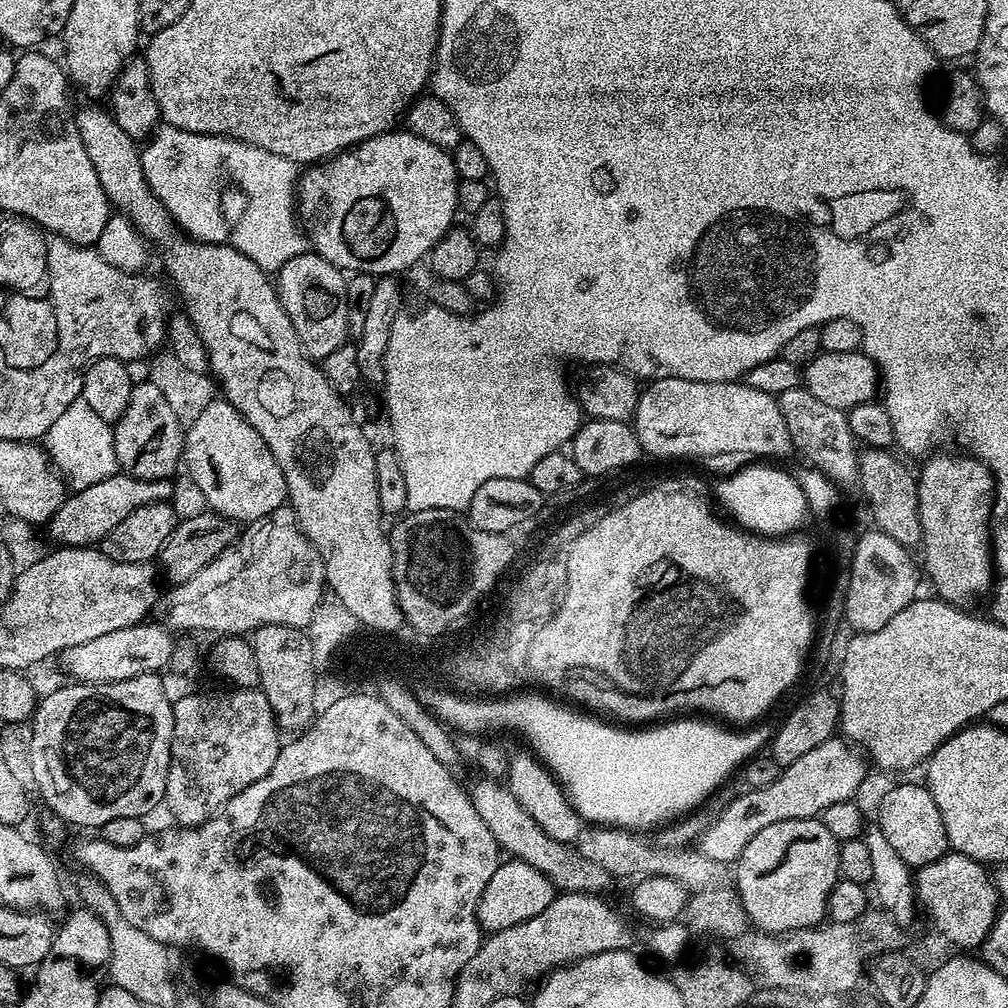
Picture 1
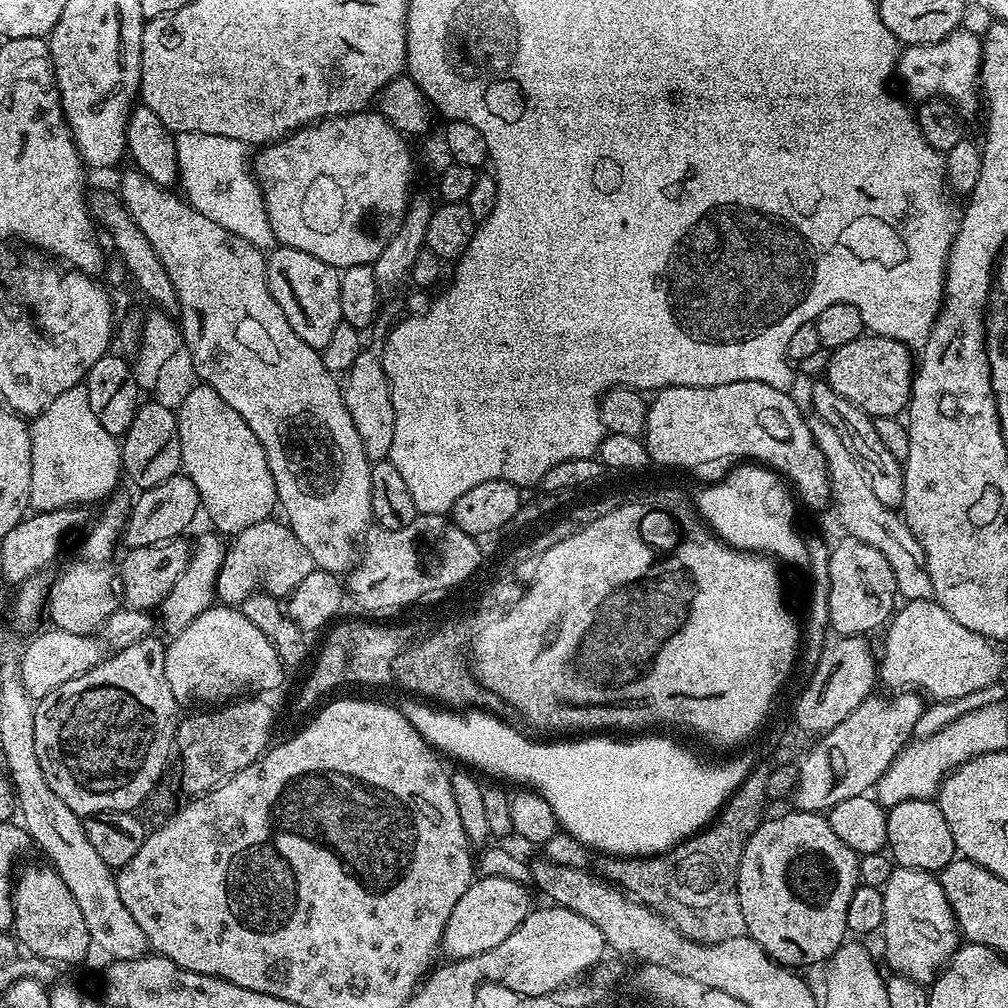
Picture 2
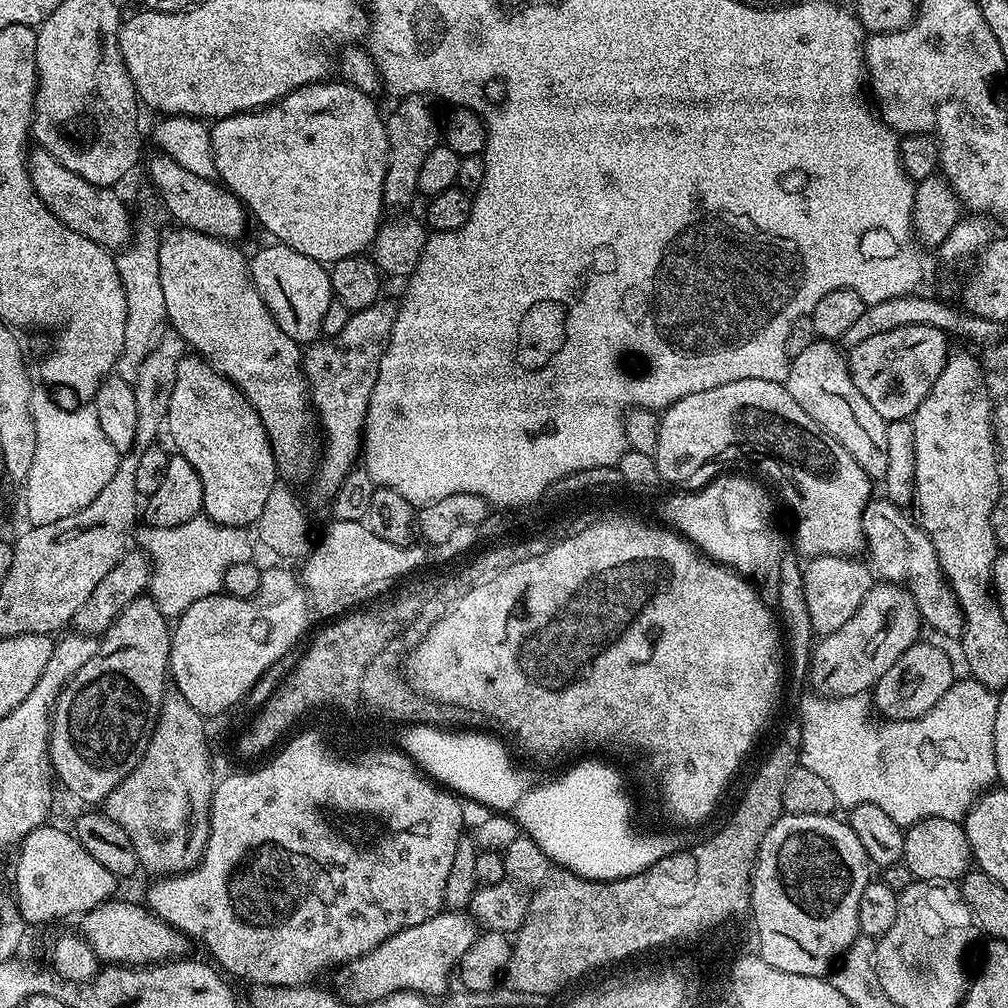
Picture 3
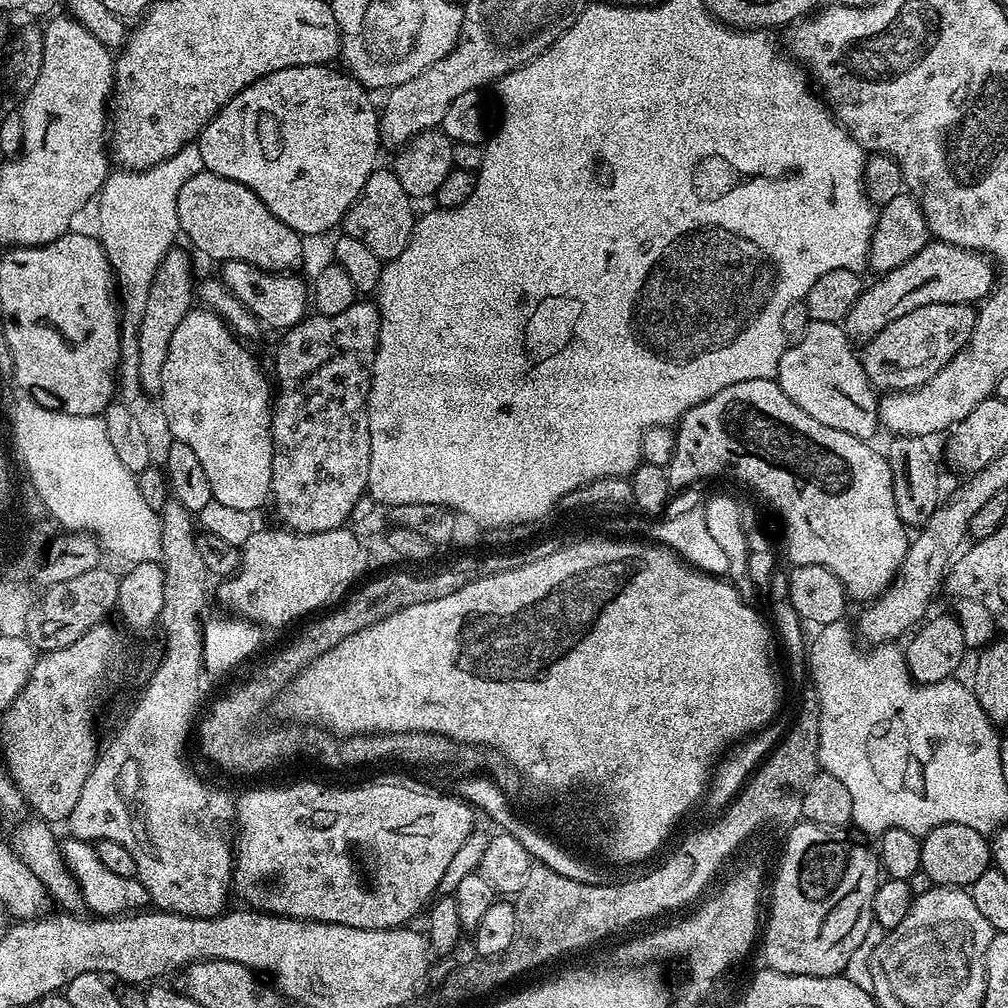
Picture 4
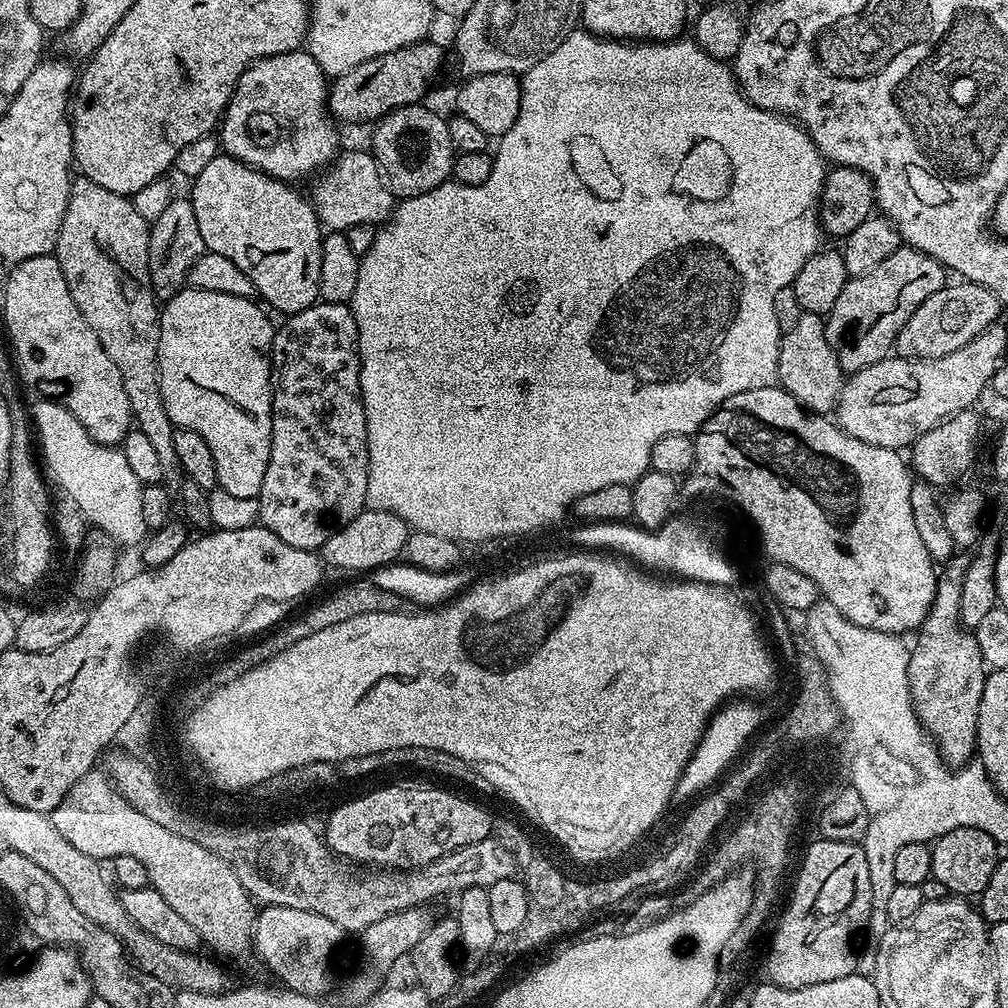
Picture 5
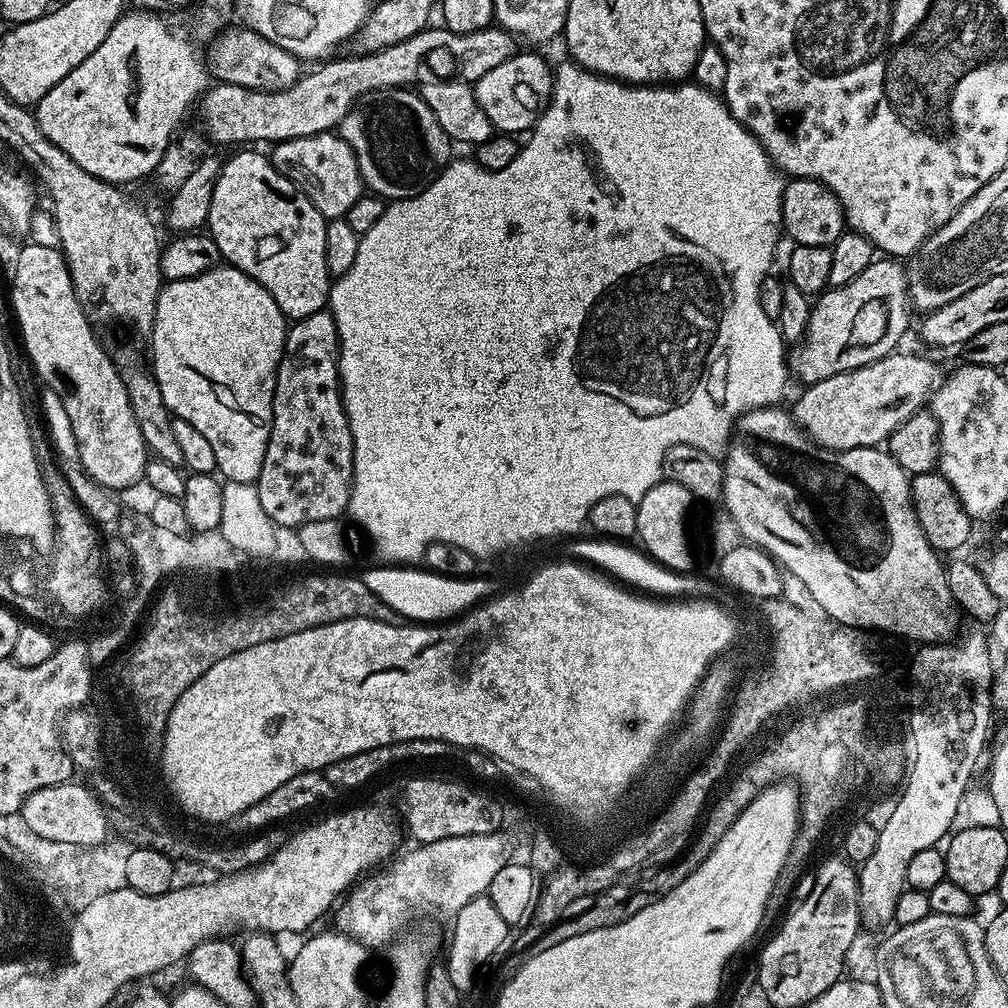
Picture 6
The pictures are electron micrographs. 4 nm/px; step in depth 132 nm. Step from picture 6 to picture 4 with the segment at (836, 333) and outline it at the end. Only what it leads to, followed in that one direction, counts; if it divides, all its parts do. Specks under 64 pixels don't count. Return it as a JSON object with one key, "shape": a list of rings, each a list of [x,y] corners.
{"shape":[[[933,239],[922,250],[918,250],[918,254],[910,258],[910,262],[902,262],[900,268],[883,273],[877,279],[880,280],[877,284],[869,283],[860,293],[858,302],[854,302],[850,314],[842,321],[842,327],[849,340],[867,342],[873,340],[883,328],[890,326],[894,318],[902,318],[902,314],[910,314],[910,310],[918,310],[918,306],[975,305],[983,301],[997,283],[998,275],[995,271],[997,269],[993,261],[984,253]]]}

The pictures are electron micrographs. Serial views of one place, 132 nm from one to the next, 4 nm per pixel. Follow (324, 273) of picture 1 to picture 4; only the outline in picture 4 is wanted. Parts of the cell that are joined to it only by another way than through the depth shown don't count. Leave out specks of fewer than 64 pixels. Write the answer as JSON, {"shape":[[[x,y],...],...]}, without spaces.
{"shape":[[[237,260],[223,261],[219,279],[242,302],[242,306],[252,312],[261,325],[279,330],[287,330],[304,319],[310,312],[310,288],[300,274],[288,272],[268,272],[265,268],[254,266],[250,262],[238,262]]]}

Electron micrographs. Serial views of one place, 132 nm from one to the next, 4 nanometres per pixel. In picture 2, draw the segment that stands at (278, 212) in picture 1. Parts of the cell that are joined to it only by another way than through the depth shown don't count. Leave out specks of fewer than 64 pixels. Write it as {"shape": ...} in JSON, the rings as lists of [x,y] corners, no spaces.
{"shape":[[[178,132],[175,137],[178,184],[184,187],[182,192],[188,203],[194,205],[198,214],[206,214],[206,218],[218,222],[218,226],[230,230],[230,234],[246,238],[255,248],[271,249],[274,244],[272,227],[260,183],[256,181],[250,163],[249,145],[218,134]]]}

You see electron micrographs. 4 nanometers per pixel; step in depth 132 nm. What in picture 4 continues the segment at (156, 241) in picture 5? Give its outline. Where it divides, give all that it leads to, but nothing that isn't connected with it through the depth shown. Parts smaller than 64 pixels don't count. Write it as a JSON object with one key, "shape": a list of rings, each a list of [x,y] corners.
{"shape":[[[173,246],[165,257],[162,258],[161,265],[157,268],[154,276],[154,282],[148,287],[148,298],[143,313],[141,313],[141,322],[137,334],[138,346],[138,374],[141,378],[141,390],[145,397],[159,397],[162,390],[162,366],[166,366],[166,354],[170,354],[170,338],[174,338],[174,330],[177,329],[182,318],[192,311],[194,307],[194,284],[192,288],[192,260],[186,253],[180,249],[180,246]]]}

